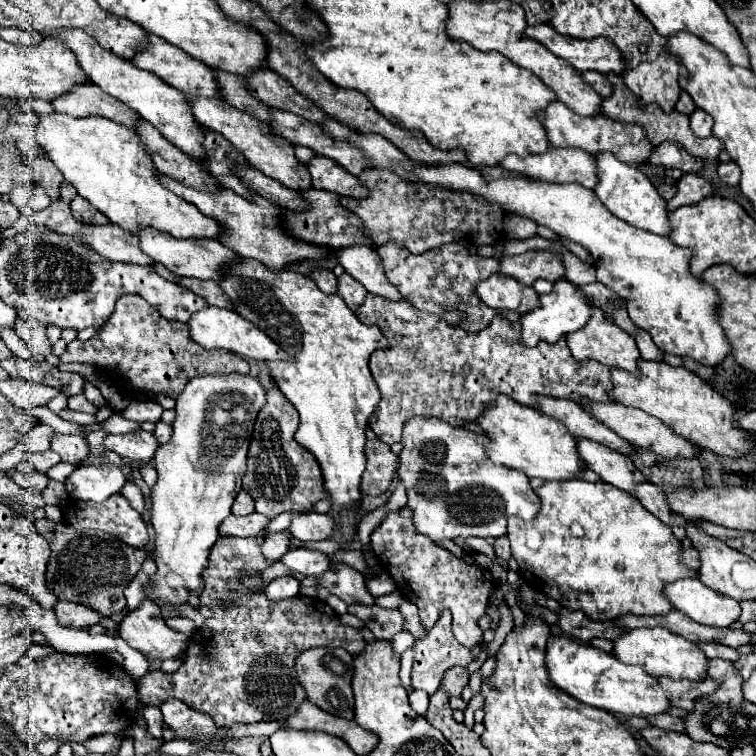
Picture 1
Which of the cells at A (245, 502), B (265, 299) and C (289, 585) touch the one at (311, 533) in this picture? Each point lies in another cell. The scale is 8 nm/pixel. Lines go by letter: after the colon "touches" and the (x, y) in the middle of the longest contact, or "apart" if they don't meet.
A: apart
B: touches (333, 519)
C: apart

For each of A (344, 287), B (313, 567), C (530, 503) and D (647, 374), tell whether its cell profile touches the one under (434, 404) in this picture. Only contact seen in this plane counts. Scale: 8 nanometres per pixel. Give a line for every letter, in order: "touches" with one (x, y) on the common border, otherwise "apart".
A: touches (362, 301)
B: apart
C: touches (428, 416)
D: touches (611, 384)

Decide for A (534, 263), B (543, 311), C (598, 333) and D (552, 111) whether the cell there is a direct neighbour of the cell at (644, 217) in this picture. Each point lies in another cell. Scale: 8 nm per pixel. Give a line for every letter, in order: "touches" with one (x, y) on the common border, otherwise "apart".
A: apart
B: apart
C: apart
D: touches (617, 157)

